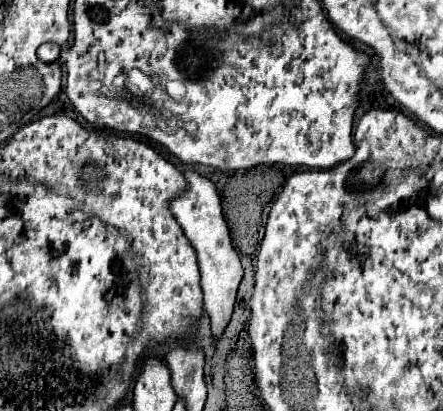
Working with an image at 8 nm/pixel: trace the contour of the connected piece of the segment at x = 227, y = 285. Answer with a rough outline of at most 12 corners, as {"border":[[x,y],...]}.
{"border":[[195,171],[169,201],[197,253],[219,337],[243,279],[215,185]]}

